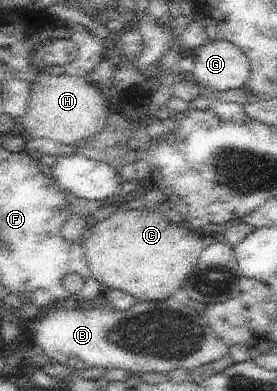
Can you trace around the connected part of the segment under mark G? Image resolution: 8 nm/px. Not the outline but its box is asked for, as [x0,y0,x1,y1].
[192,40,250,92]

